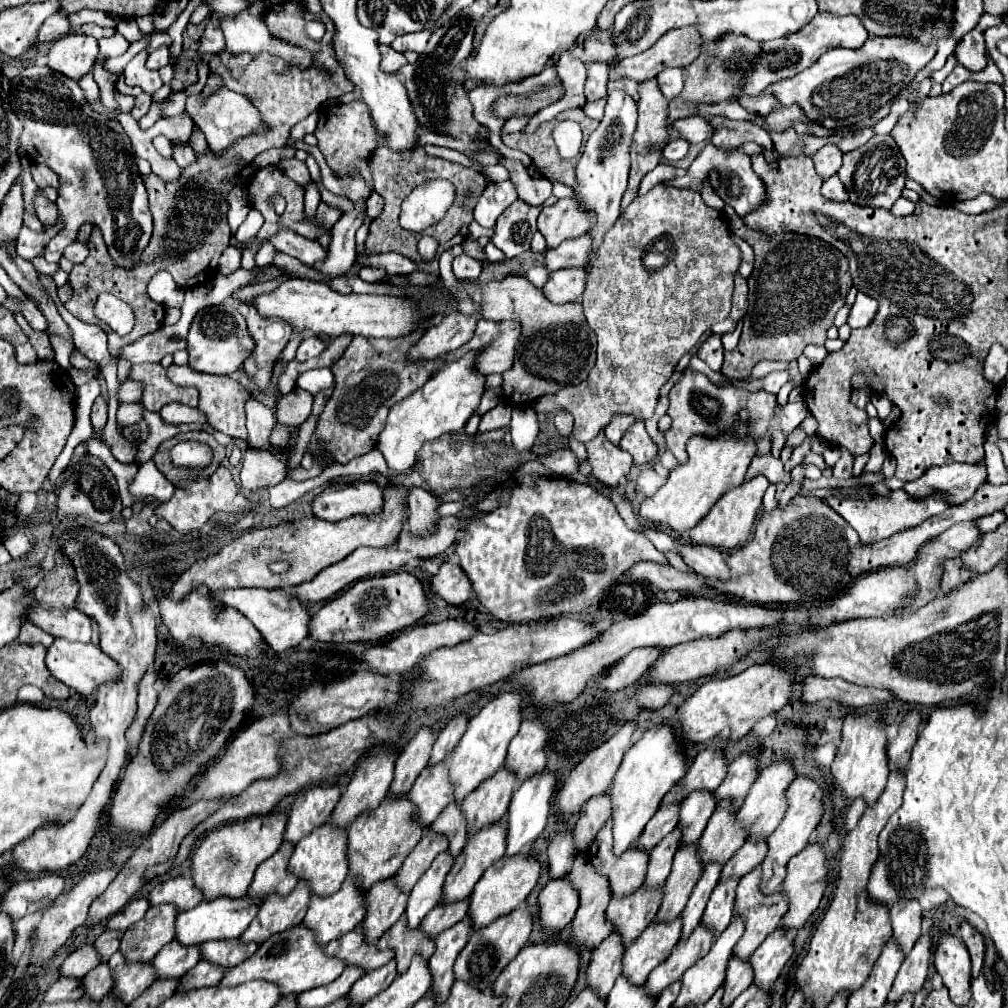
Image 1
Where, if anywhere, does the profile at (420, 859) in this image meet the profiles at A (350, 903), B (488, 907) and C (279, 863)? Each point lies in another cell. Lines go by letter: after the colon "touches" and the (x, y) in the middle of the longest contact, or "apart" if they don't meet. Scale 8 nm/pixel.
A: apart
B: apart
C: apart

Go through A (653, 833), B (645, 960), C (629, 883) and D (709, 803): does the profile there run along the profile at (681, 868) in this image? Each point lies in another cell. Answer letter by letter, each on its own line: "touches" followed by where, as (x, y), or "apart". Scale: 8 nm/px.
A: apart
B: touches (669, 920)
C: apart
D: touches (687, 846)

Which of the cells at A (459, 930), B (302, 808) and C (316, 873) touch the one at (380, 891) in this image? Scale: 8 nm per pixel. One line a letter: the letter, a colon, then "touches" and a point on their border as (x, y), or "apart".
A: apart
B: apart
C: apart

